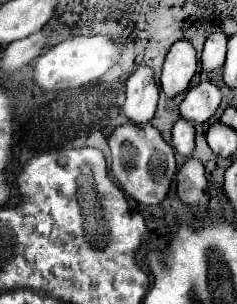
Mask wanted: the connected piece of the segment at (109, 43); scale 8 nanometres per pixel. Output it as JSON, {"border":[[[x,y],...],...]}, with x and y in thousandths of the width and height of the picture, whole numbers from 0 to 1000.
{"border":[[[325,118],[291,125],[224,158],[198,158],[148,211],[139,263],[190,296],[291,296],[342,289],[376,270],[418,263],[460,237],[511,191],[511,151],[468,118]]]}

